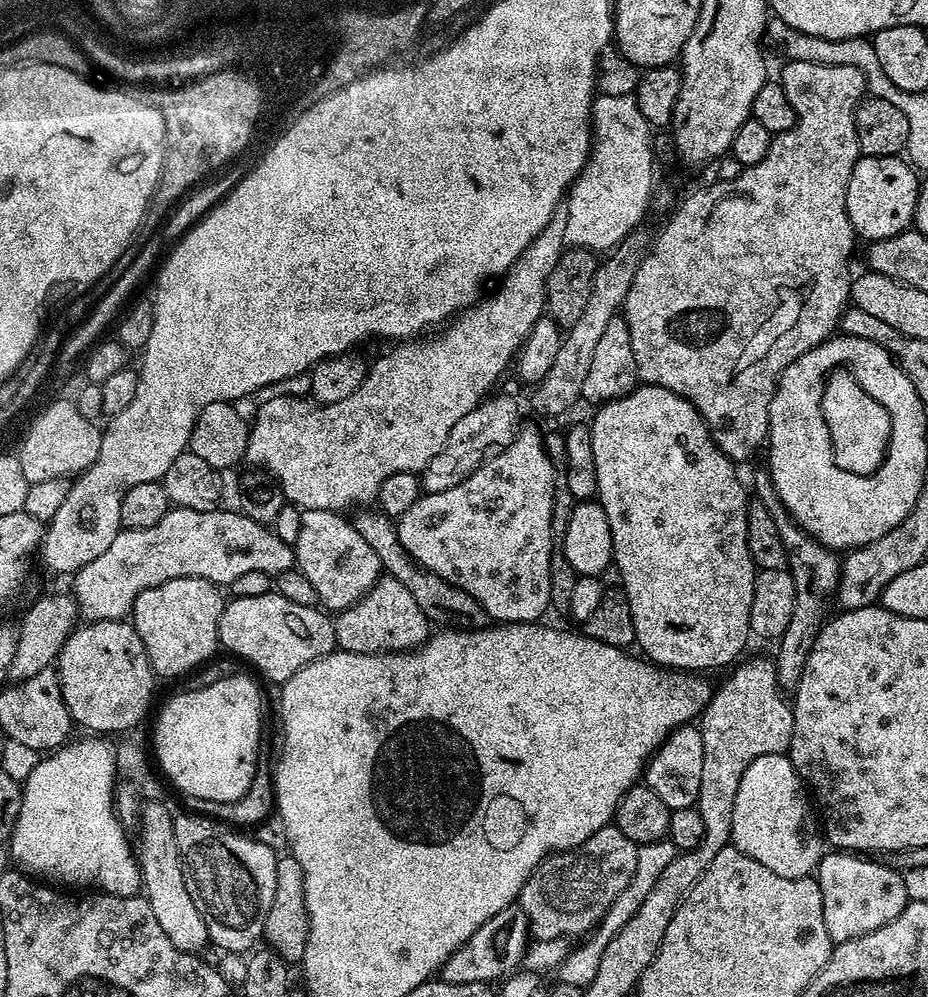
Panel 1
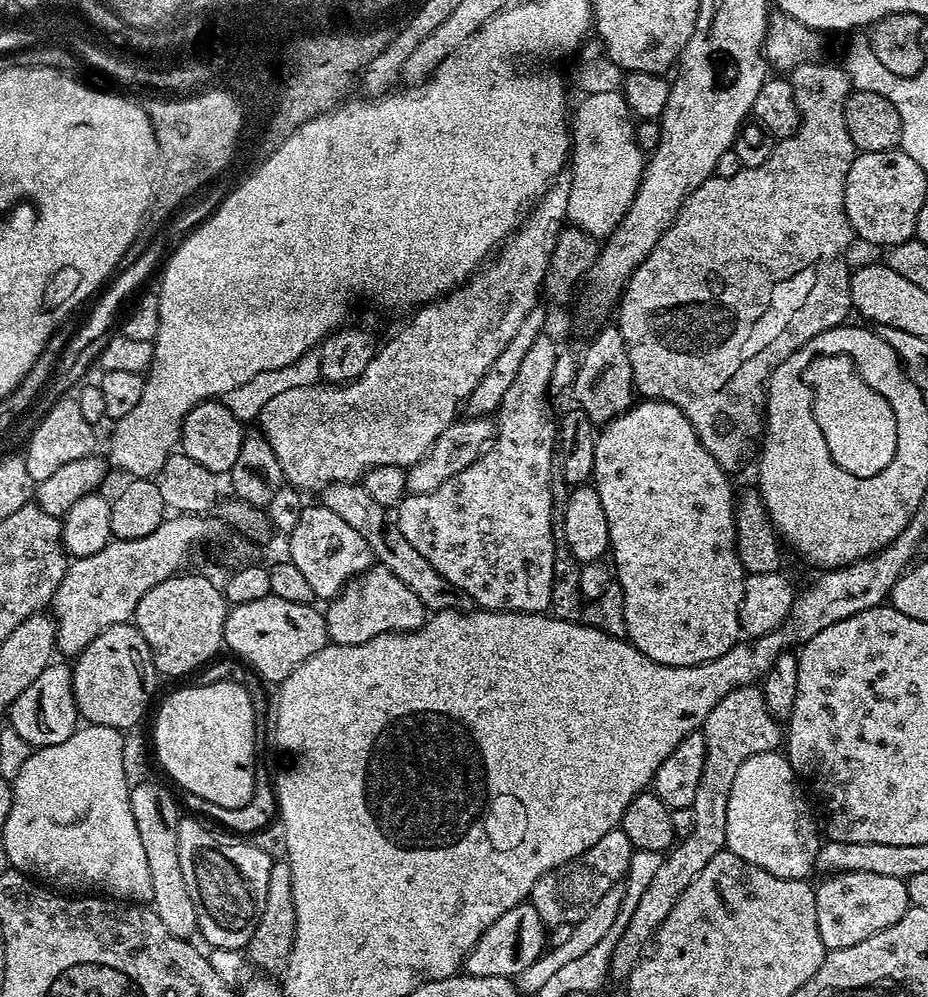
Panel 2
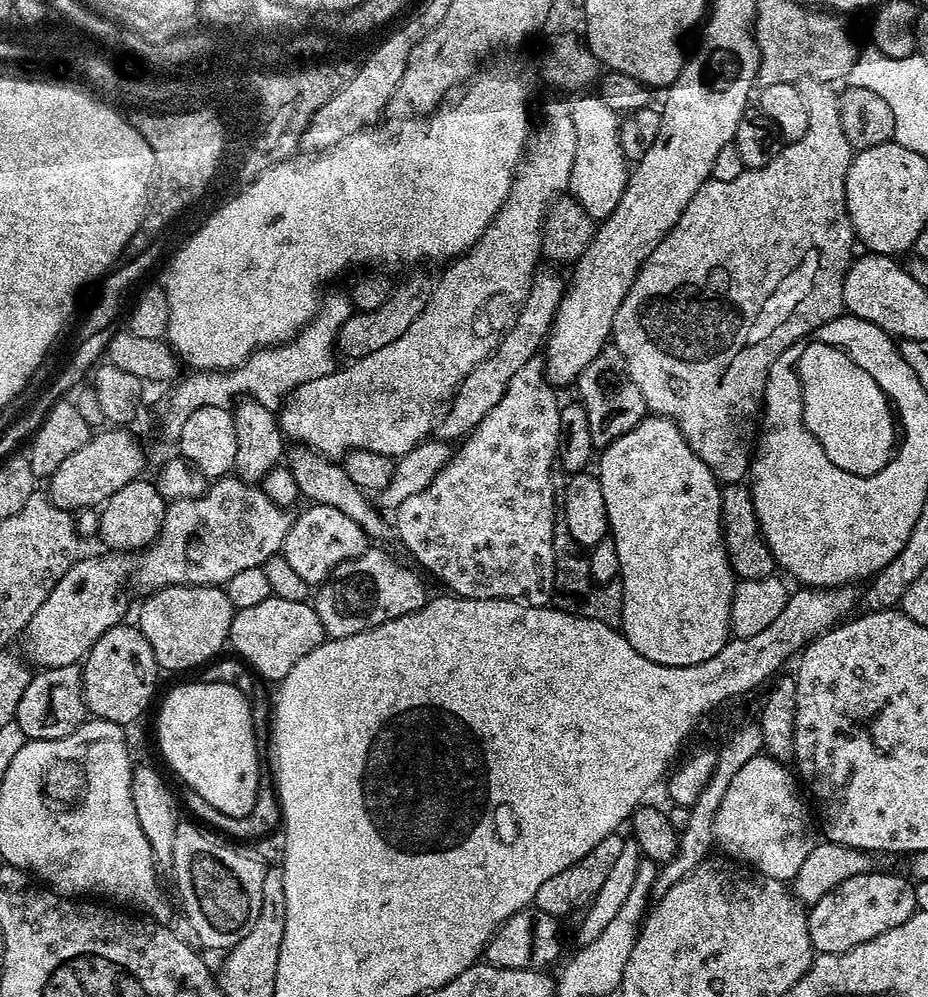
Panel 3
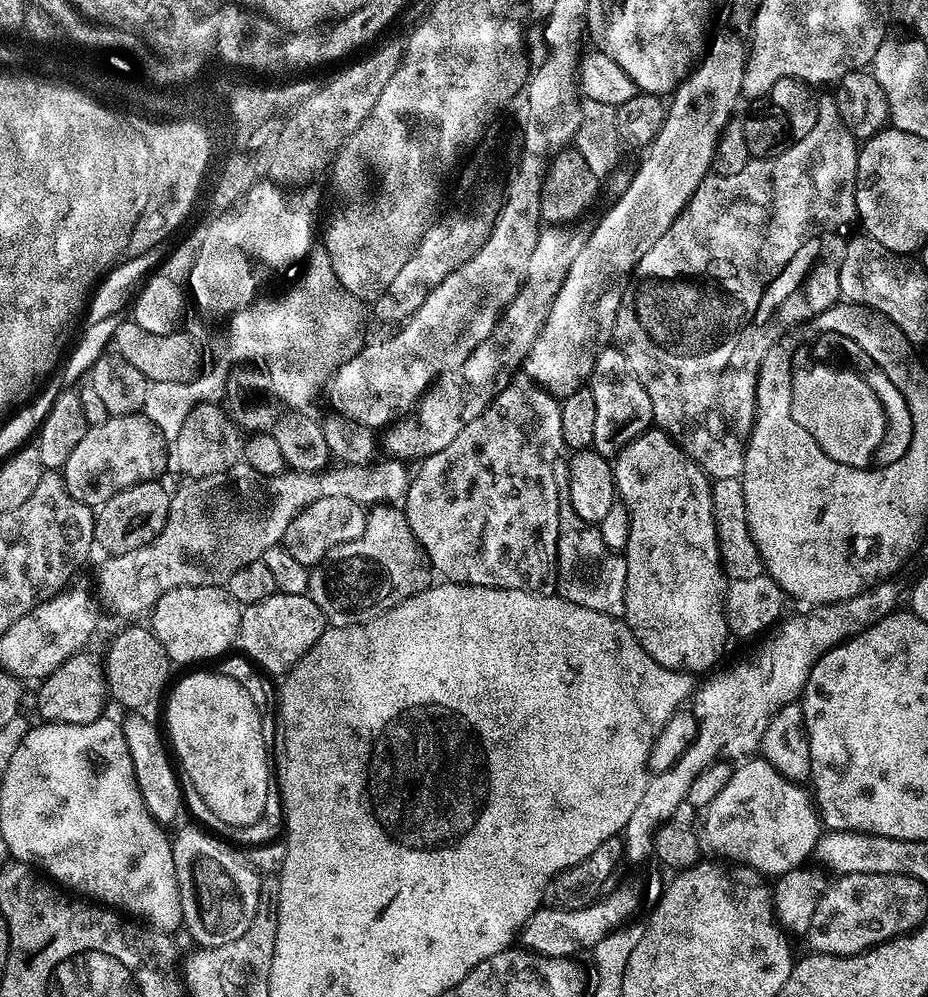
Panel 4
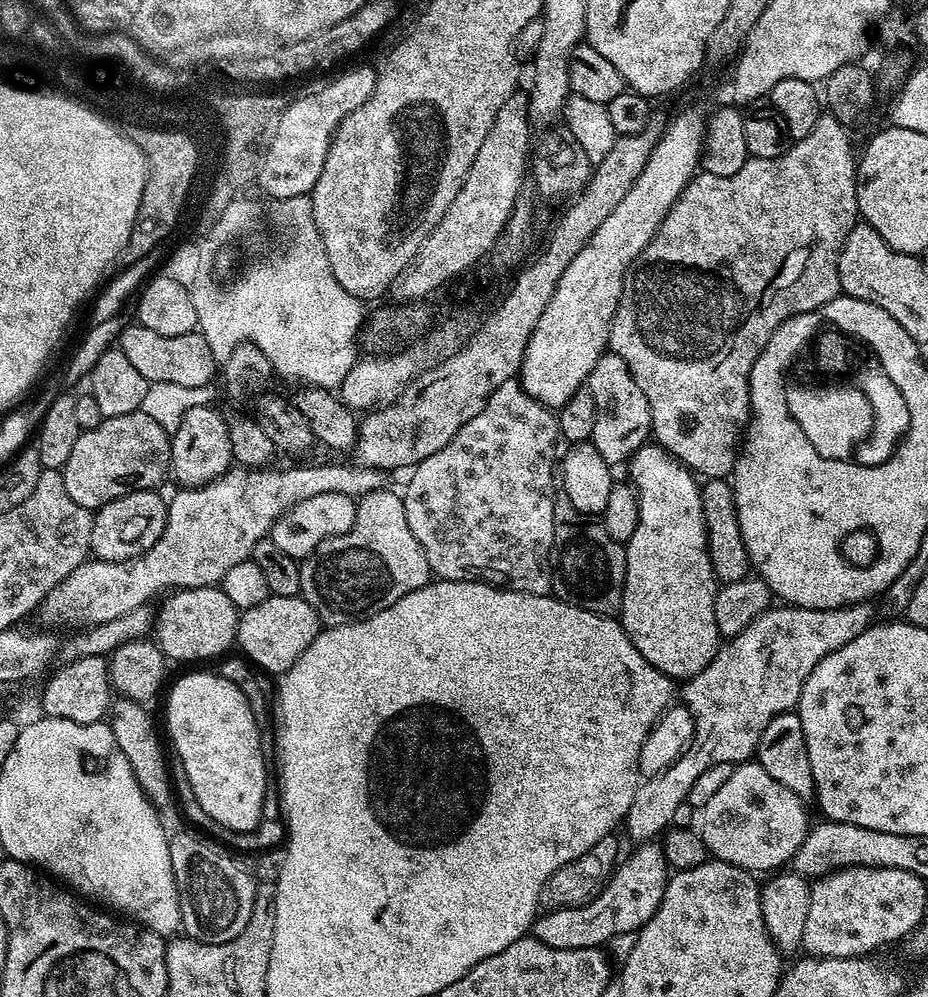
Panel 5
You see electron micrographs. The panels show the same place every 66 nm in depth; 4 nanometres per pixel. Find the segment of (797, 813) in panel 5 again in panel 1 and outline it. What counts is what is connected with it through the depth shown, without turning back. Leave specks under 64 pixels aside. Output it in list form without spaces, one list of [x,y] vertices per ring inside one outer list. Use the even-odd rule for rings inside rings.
[[[762,754],[762,758],[754,758],[746,766],[734,798],[730,844],[754,858],[754,862],[762,862],[766,870],[782,874],[782,878],[802,878],[815,873],[826,851],[826,841],[810,793],[787,754]]]

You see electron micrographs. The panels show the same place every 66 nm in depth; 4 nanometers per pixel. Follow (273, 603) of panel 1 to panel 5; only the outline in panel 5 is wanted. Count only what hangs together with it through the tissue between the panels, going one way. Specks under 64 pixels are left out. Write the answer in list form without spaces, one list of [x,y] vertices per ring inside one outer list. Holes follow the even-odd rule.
[[[268,595],[266,602],[258,602],[258,606],[250,606],[239,613],[236,626],[235,643],[245,657],[257,669],[265,668],[268,672],[283,674],[298,662],[298,658],[314,642],[314,638],[322,631],[320,615],[306,602],[303,596]]]

